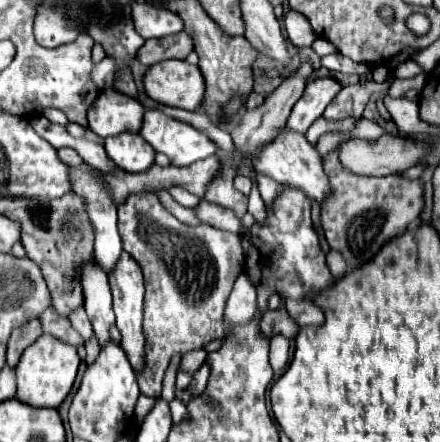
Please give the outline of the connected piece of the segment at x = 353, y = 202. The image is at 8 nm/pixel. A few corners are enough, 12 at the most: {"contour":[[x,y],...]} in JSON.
{"contour":[[324,155],[330,249],[356,271],[404,235],[420,179],[358,177]]}

